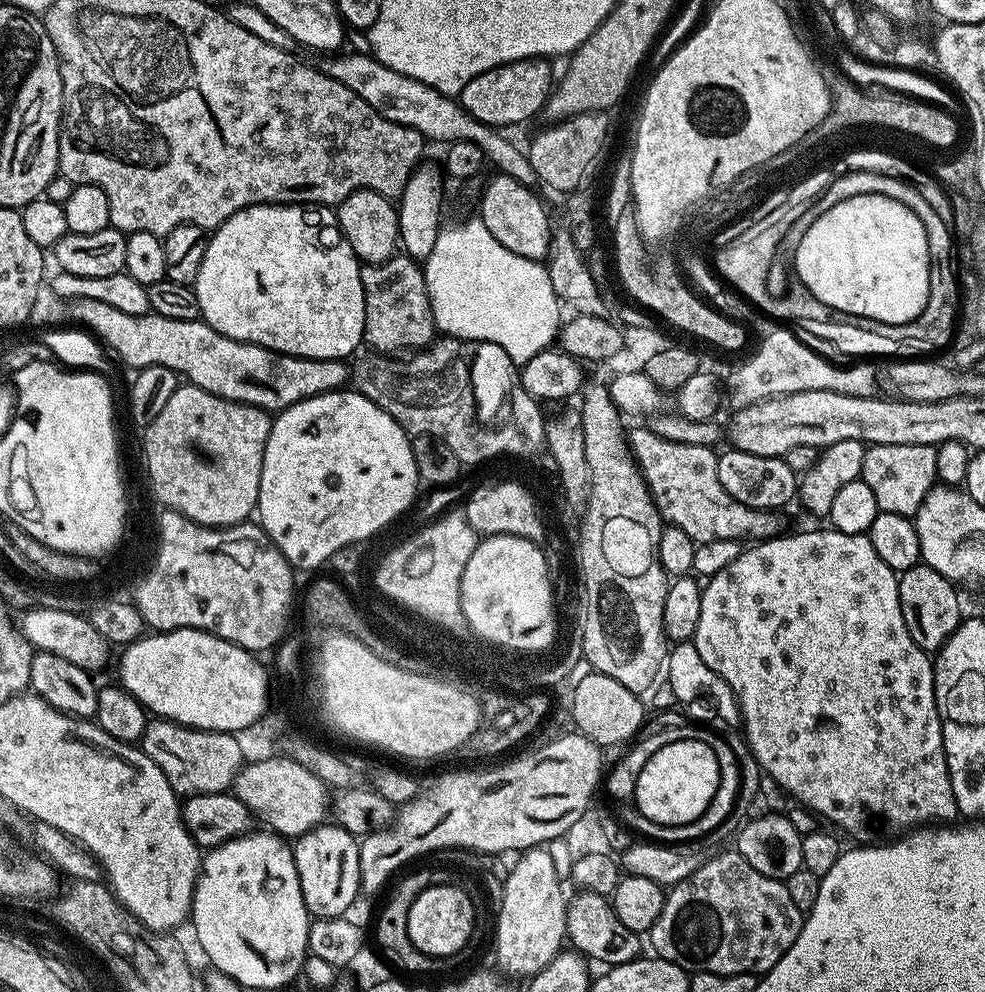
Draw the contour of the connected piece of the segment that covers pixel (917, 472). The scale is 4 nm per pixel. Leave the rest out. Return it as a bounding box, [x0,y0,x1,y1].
[860,444,937,517]

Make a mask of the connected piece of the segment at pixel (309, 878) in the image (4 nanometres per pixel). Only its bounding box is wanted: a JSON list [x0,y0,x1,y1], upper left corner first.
[294,822,361,917]

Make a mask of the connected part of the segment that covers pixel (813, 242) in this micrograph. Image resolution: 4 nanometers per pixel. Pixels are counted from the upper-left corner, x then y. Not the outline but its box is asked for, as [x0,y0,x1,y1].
[794,194,930,324]

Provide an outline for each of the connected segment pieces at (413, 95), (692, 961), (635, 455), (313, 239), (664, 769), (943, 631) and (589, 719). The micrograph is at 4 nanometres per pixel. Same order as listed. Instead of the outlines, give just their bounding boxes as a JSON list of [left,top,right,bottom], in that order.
[[318,53,538,187],[650,851,805,976],[630,426,781,544],[195,204,366,360],[634,738,720,829],[899,562,960,652],[570,670,644,750]]

